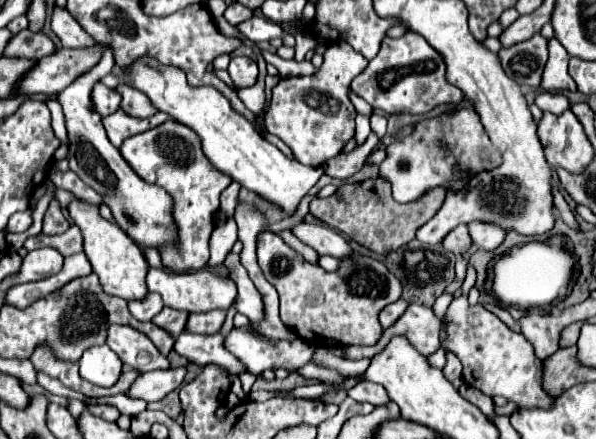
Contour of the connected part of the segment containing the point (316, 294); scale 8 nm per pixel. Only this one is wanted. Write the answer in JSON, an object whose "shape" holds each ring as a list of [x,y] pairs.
{"shape":[[[263,231],[257,239],[257,257],[265,279],[275,285],[281,301],[303,299],[303,305],[299,305],[299,301],[297,305],[281,303],[281,319],[303,341],[309,341],[315,347],[375,345],[383,335],[379,323],[381,309],[401,297],[401,281],[397,281],[381,261],[369,255],[353,253],[339,261],[337,271],[329,273],[319,265],[305,261],[303,255],[285,245],[279,235]]]}

